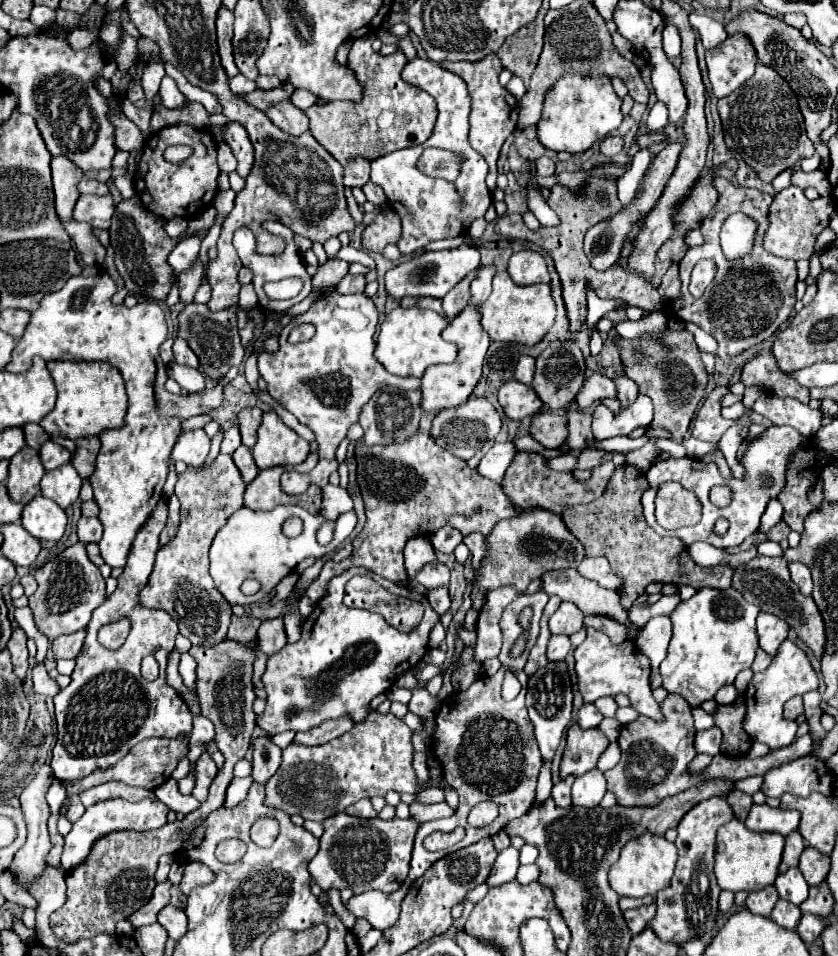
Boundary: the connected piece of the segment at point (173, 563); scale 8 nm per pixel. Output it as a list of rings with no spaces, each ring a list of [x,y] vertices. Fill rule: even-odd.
[[[220,454],[212,466],[203,469],[188,467],[178,476],[174,494],[182,504],[180,528],[174,540],[158,550],[148,586],[140,592],[140,602],[148,608],[168,612],[178,622],[180,634],[192,644],[214,646],[222,642],[228,632],[232,606],[220,596],[208,574],[208,550],[220,524],[242,508],[244,488],[246,484],[234,466],[234,460],[224,454]]]

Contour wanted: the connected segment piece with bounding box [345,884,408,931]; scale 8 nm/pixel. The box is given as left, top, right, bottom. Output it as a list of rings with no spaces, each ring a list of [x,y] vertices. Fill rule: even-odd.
[[[402,884],[392,894],[384,894],[378,890],[368,890],[352,898],[345,904],[357,919],[366,919],[373,928],[380,931],[396,924],[400,914],[400,900],[406,896],[408,888]]]

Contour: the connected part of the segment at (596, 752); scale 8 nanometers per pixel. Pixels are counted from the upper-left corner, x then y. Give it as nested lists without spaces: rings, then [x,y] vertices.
[[[572,724],[568,728],[566,736],[566,750],[560,764],[560,778],[566,778],[570,774],[582,776],[588,770],[596,768],[596,762],[600,754],[606,750],[608,738],[598,730],[582,730],[578,724]]]

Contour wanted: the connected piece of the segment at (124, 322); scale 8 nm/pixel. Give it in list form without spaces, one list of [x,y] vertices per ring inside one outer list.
[[[84,266],[82,274],[68,280],[62,290],[44,296],[24,336],[18,340],[6,370],[28,372],[32,358],[42,356],[44,360],[100,360],[114,364],[122,372],[128,394],[126,426],[100,434],[102,448],[90,484],[94,488],[94,500],[100,506],[98,520],[104,524],[104,536],[98,542],[102,558],[112,568],[124,568],[136,532],[162,498],[162,486],[170,464],[168,458],[182,422],[220,408],[223,388],[237,376],[238,368],[230,368],[216,388],[205,388],[186,396],[170,394],[164,388],[168,368],[158,360],[160,344],[168,334],[164,310],[156,300],[138,302],[132,308],[114,306],[112,294],[114,280],[108,272],[102,266]]]

